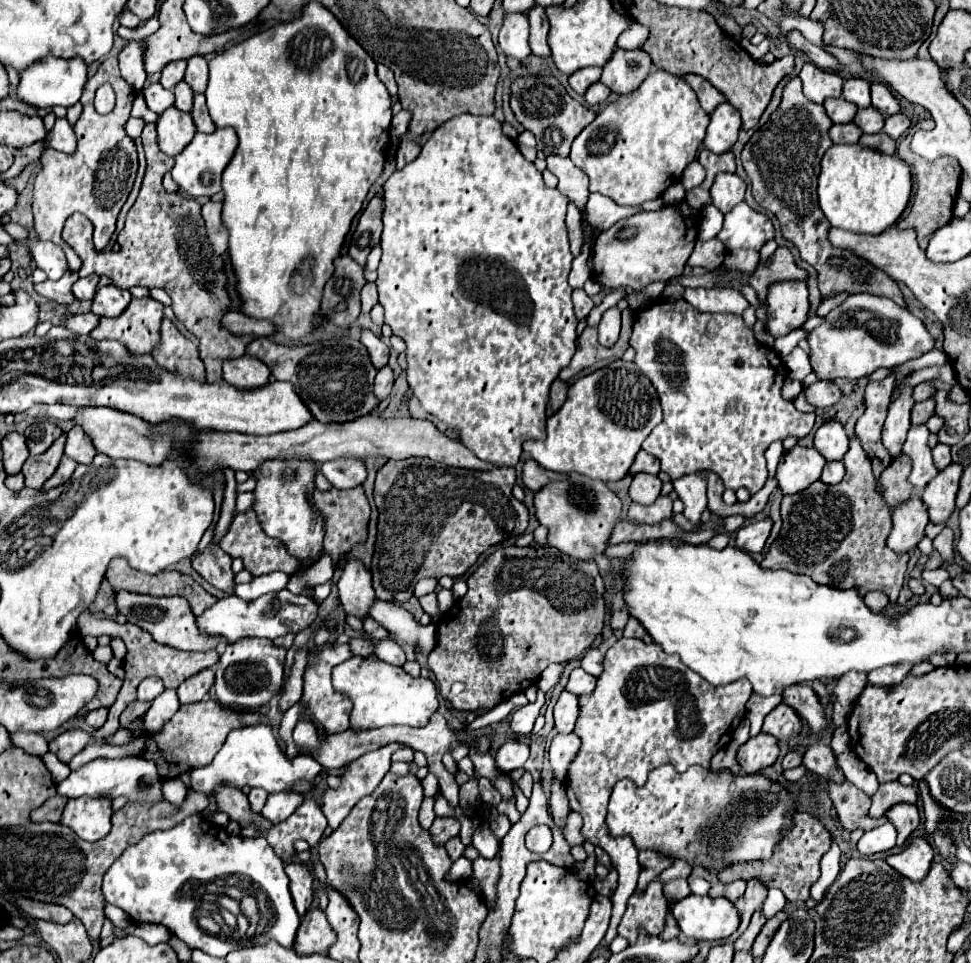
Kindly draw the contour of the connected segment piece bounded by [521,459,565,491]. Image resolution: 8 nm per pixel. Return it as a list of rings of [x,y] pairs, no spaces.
[[[525,459],[525,465],[523,465],[523,487],[525,489],[531,489],[531,491],[539,491],[543,485],[547,485],[549,481],[559,481],[559,479],[565,479],[565,475],[557,475],[557,473],[551,473],[547,469],[543,469],[537,461],[533,459]]]

